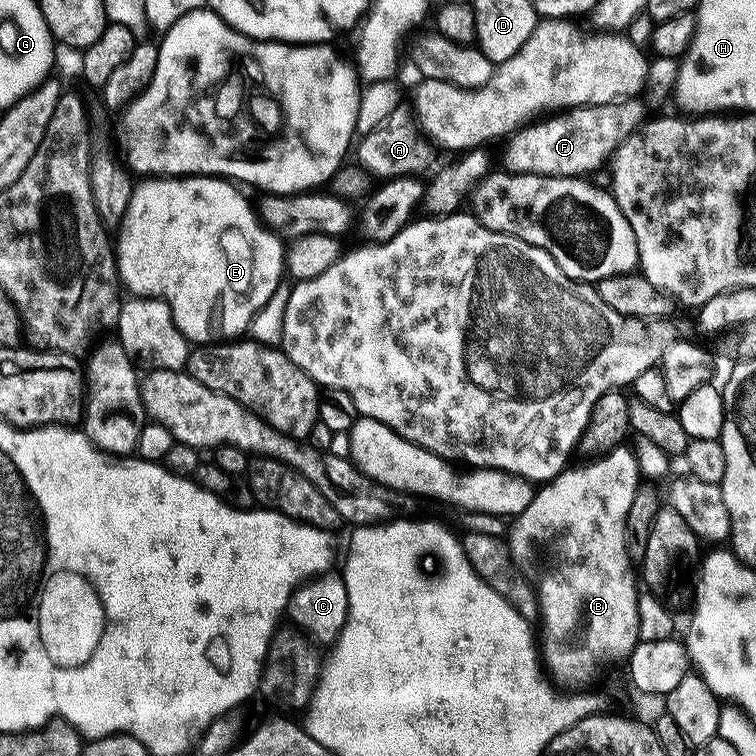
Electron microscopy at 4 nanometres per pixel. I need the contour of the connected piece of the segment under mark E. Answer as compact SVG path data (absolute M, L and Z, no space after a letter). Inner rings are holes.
M157 176L144 178L133 187L130 194L130 206L126 206L126 214L121 218L118 225L118 233L114 236L114 251L116 253L116 270L120 274L121 285L128 288L133 297L149 296L155 300L164 300L174 314L174 322L178 330L182 330L185 338L196 346L207 346L217 342L232 342L243 337L251 329L252 320L256 311L274 294L274 290L282 282L286 269L284 266L285 241L281 240L276 233L271 232L260 223L255 207L239 192L241 189L235 183L219 176Z

